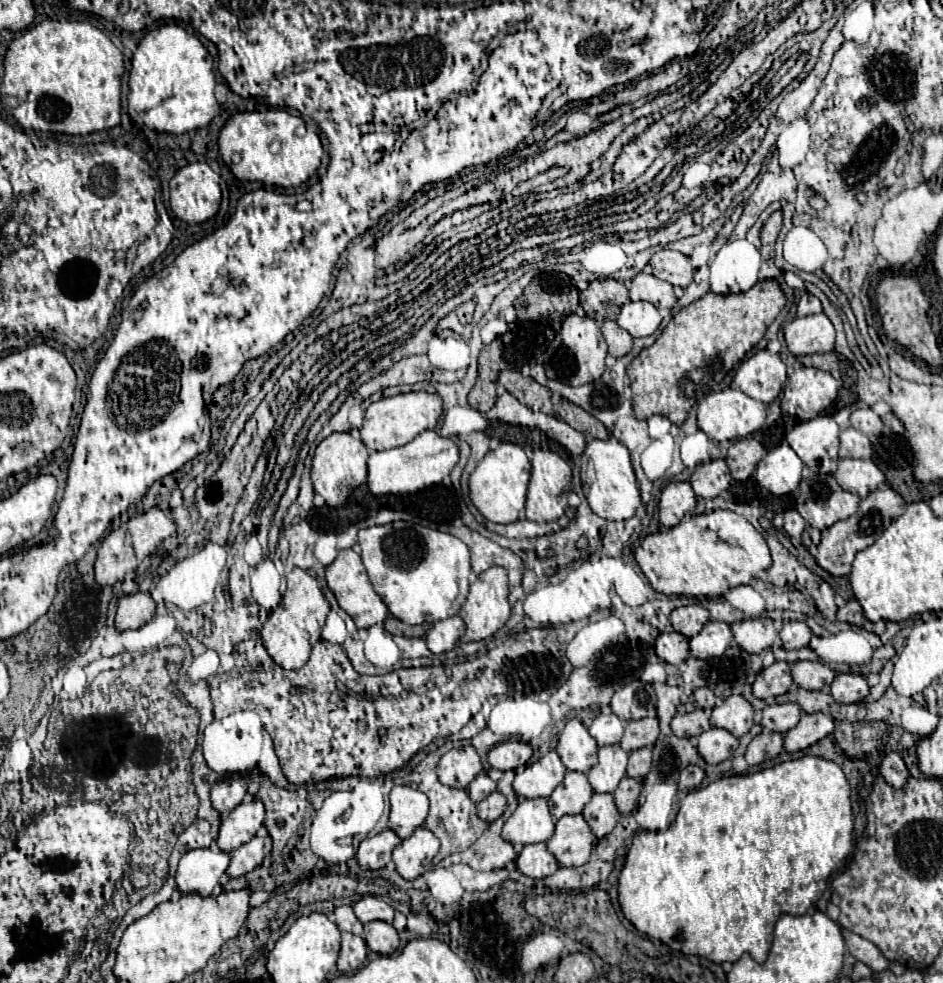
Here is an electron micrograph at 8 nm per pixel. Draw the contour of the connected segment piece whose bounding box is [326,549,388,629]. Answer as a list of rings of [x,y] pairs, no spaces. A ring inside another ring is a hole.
[[[342,549],[338,553],[334,563],[330,563],[326,567],[326,581],[328,581],[330,591],[336,597],[338,605],[352,617],[356,627],[368,629],[368,627],[372,627],[376,623],[382,623],[386,619],[388,607],[384,605],[384,601],[372,589],[372,583],[368,581],[368,575],[366,575],[366,569],[362,565],[362,559],[360,559],[360,555],[354,549]]]

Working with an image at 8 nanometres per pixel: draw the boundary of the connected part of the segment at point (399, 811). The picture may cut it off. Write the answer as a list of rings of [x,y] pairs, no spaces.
[[[396,785],[390,791],[390,823],[388,827],[406,839],[416,827],[420,827],[428,813],[428,797],[410,785]]]

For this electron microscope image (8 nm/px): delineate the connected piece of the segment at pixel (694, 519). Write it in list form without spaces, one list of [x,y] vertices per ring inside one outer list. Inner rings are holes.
[[[716,509],[712,513],[692,515],[688,521],[678,523],[672,529],[664,529],[648,535],[634,551],[634,557],[650,581],[650,585],[664,595],[686,595],[686,597],[720,597],[728,589],[738,585],[748,585],[760,571],[766,571],[772,565],[768,545],[764,537],[738,513],[728,509]]]

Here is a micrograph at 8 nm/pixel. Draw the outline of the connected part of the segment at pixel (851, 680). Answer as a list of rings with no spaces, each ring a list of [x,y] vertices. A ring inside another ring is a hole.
[[[840,673],[836,675],[830,693],[838,703],[862,703],[870,695],[870,685],[864,675]]]

